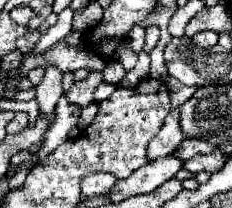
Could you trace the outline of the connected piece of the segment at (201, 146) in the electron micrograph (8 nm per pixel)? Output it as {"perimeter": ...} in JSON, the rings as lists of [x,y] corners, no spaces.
{"perimeter":[[[184,139],[182,145],[176,149],[176,155],[186,161],[198,153],[212,153],[216,151],[216,145],[212,145],[210,141],[204,141],[204,139]]]}

